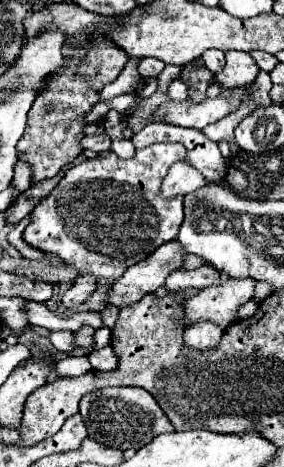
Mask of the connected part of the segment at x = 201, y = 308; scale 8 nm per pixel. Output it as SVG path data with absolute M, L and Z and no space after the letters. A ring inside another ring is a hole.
M245 277L243 281L225 281L221 285L213 285L201 289L197 295L185 301L185 321L183 325L191 325L195 321L215 321L223 329L237 321L237 307L253 299L255 293L255 279Z

